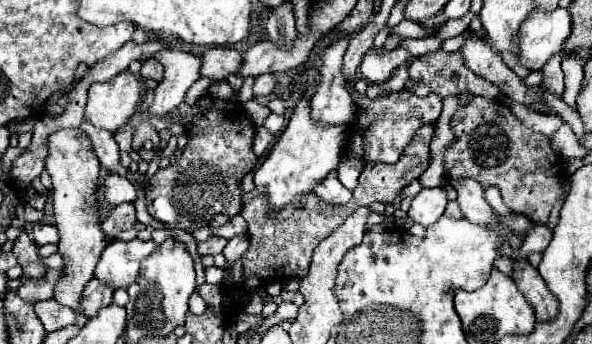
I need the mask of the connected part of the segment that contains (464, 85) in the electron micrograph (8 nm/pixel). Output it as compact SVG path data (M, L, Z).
M438 49L438 51L432 51L432 53L424 53L422 57L412 59L412 63L408 65L408 83L406 83L406 89L412 91L418 97L426 97L430 93L436 93L442 99L450 97L450 95L458 95L462 91L468 91L472 95L490 97L490 99L496 99L500 95L498 87L494 87L492 83L486 83L484 79L478 79L478 75L474 75L466 67L460 51L448 53L444 49Z

